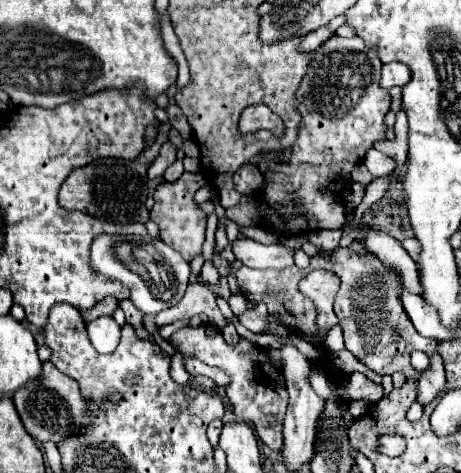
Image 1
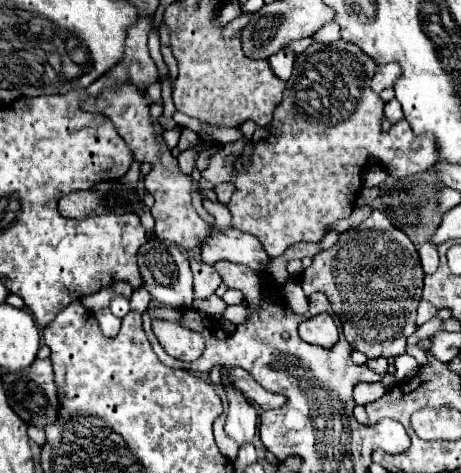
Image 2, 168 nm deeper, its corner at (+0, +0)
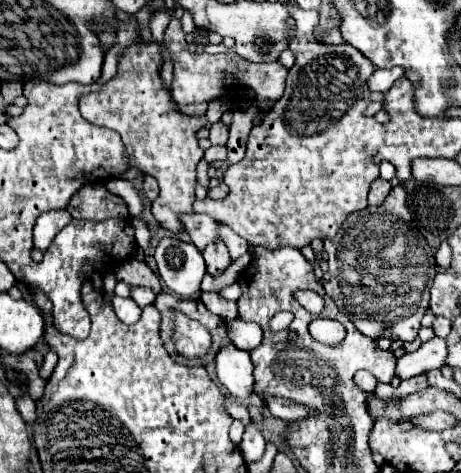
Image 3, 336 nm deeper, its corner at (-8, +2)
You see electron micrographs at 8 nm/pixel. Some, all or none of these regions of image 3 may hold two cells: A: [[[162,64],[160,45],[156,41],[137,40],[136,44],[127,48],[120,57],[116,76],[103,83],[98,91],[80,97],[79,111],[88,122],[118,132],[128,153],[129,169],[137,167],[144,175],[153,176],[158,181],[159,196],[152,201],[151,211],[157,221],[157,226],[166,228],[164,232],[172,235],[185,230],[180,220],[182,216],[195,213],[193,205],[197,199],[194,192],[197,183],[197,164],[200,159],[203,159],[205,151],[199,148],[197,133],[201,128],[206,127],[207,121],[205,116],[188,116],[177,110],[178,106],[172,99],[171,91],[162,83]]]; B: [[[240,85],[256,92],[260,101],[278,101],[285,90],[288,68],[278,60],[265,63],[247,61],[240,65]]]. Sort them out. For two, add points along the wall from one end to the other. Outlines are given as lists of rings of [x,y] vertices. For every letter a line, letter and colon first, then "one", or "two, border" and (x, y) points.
A: one
B: one

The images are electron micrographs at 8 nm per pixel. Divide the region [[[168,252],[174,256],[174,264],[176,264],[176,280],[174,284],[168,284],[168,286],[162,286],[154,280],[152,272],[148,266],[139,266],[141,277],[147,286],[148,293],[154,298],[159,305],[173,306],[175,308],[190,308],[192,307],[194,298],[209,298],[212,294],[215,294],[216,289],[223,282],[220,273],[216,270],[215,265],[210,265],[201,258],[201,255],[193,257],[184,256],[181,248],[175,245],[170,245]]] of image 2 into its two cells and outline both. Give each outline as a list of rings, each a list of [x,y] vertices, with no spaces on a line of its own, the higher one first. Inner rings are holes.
[[[170,245],[168,252],[174,256],[176,264],[176,280],[174,284],[162,286],[154,280],[148,266],[139,266],[141,277],[147,286],[148,293],[159,305],[173,306],[175,308],[190,308],[194,301],[193,273],[189,264],[189,257],[184,256],[181,248]]]
[[[196,255],[194,258],[189,257],[189,264],[193,273],[193,291],[195,298],[209,298],[215,294],[216,289],[223,282],[220,273],[216,270],[215,265],[210,265]]]

